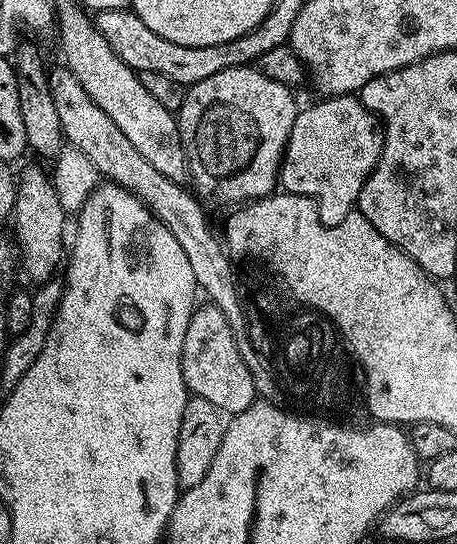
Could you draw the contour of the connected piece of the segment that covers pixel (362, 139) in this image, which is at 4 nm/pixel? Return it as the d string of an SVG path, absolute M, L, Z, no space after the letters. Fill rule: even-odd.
M356 94L335 95L320 101L298 110L285 156L281 158L279 183L288 194L309 196L317 204L321 223L334 227L360 200L367 177L377 168L385 137L377 116L361 104Z

